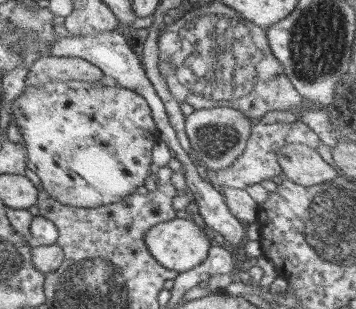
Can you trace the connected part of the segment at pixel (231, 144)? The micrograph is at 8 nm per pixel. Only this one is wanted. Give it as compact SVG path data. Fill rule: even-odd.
M227 106L194 109L184 117L184 132L189 140L193 157L202 168L226 169L243 152L247 136L251 132L250 120L237 109Z

